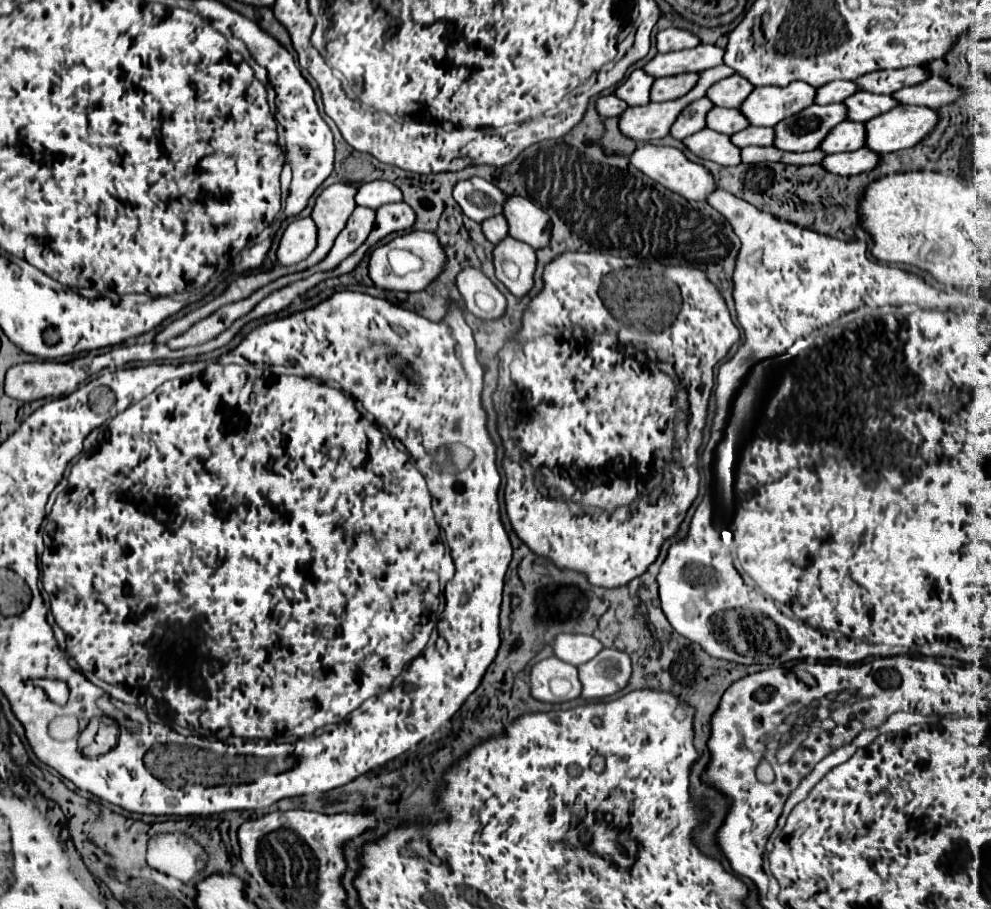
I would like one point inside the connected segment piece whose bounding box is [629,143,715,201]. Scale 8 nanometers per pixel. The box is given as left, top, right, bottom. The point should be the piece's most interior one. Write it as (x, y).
(668, 166)

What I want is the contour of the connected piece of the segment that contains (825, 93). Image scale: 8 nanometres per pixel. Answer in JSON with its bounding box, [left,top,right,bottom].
[815,81,857,105]

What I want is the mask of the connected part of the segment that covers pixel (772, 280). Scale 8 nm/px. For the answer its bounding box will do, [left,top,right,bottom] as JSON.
[707,189,951,379]

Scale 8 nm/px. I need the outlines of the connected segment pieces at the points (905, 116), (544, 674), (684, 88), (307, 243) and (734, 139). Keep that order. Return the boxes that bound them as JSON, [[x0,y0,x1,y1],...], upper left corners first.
[[865,105,937,155],[531,657,581,703],[651,73,699,101],[277,217,317,265],[731,127,775,149]]

